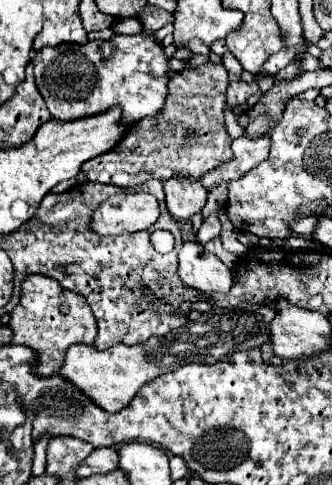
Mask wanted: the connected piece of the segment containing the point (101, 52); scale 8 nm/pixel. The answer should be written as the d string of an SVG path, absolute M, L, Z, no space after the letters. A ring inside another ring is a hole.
M137 33L137 35L115 35L109 41L89 41L85 45L79 43L61 43L57 47L43 47L35 51L31 61L35 69L35 85L39 93L47 101L47 109L53 119L57 121L75 121L83 117L93 117L109 111L111 107L121 107L123 123L131 125L143 117L155 119L165 105L167 95L167 57L163 47L157 45L151 37Z

